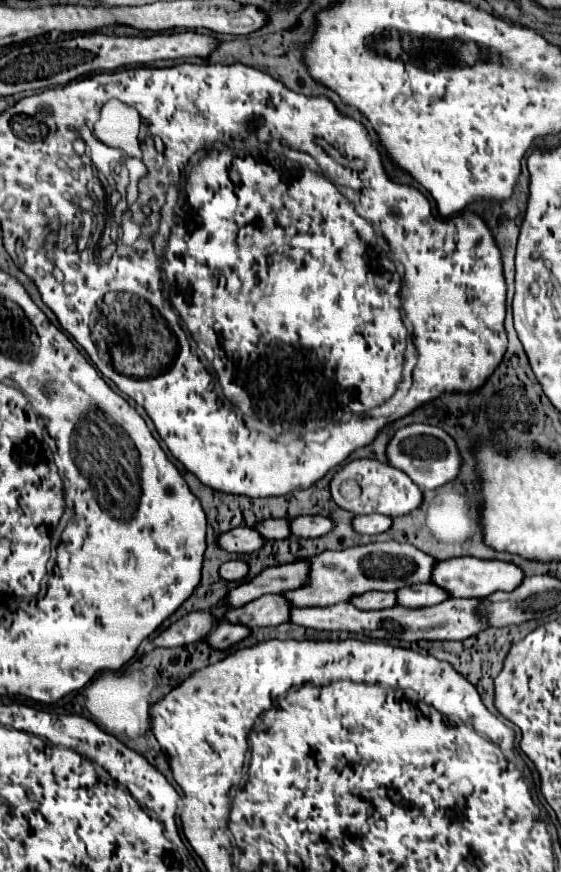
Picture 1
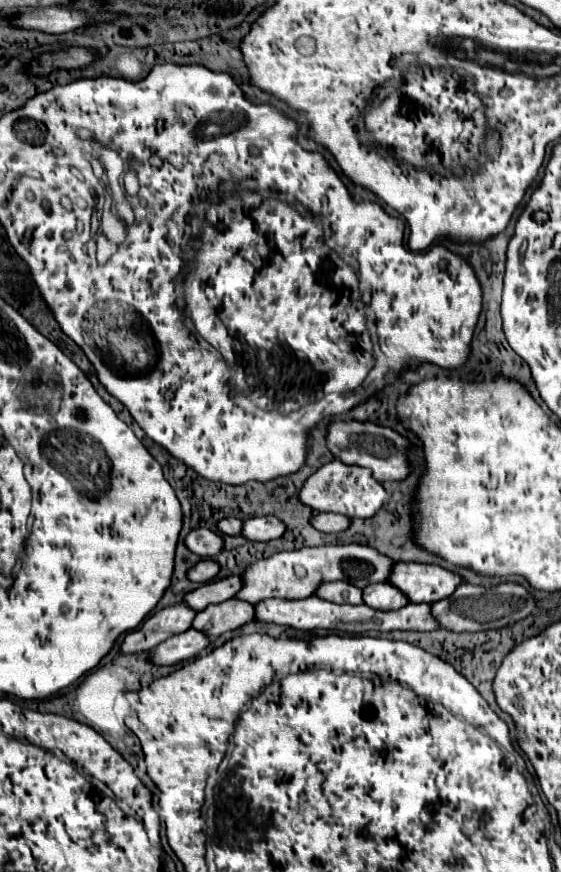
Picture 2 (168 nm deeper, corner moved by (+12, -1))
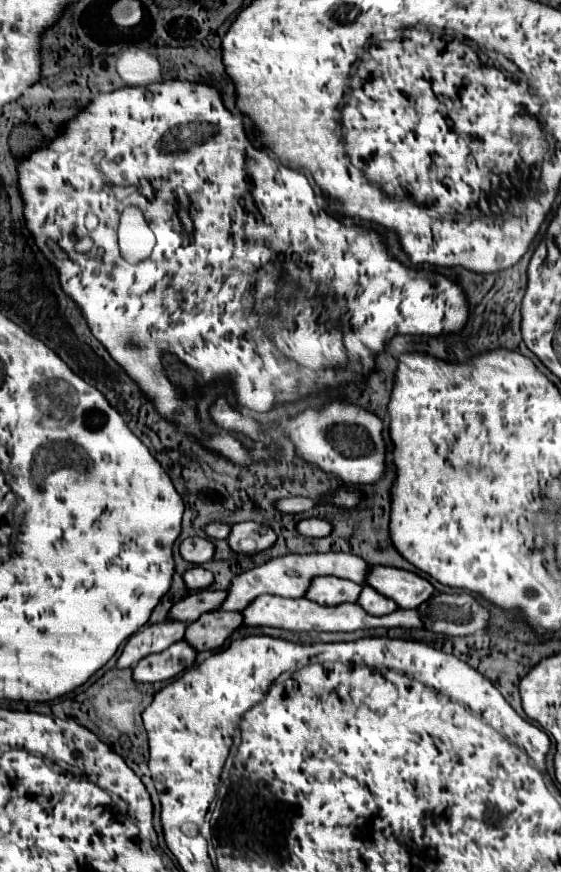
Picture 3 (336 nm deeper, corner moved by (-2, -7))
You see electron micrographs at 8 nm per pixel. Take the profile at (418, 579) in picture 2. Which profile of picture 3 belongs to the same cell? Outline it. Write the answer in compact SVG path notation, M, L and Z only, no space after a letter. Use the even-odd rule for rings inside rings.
M382 565L370 567L364 585L370 585L372 589L392 599L402 609L416 609L434 593L434 587L420 575L396 567L382 567Z

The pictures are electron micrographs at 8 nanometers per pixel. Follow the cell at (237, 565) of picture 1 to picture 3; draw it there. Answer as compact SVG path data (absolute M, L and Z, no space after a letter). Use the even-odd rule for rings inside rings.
M192 567L192 569L188 569L188 571L182 575L182 579L184 579L184 583L186 583L188 589L200 591L200 589L206 589L206 587L212 585L214 575L212 575L210 571L202 569L202 567Z

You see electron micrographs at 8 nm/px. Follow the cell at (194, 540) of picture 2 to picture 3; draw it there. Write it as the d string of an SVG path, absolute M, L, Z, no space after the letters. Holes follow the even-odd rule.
M190 537L180 543L180 555L194 565L202 565L214 557L214 545L202 537Z

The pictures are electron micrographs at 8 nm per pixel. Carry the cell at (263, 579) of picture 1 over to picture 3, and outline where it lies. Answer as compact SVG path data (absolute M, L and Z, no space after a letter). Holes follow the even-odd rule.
M204 589L204 591L192 593L192 595L188 595L186 599L178 601L178 603L170 609L168 619L172 619L172 621L182 621L182 623L192 623L192 621L196 621L202 613L218 609L218 605L222 603L224 597L226 597L226 591L210 591L210 589Z

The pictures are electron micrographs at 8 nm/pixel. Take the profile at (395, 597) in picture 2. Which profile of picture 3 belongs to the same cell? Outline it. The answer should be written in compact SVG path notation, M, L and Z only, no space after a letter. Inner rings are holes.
M364 585L362 595L358 597L356 603L362 605L370 615L388 615L388 613L392 613L392 611L398 609L398 605L396 605L394 601L384 599L382 595L378 595L378 593L376 593L372 587L368 587L368 585Z

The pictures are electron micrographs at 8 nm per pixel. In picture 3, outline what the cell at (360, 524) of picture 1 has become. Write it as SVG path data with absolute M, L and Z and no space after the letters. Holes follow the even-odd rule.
M312 517L312 519L300 519L296 523L296 529L306 535L306 537L326 537L332 533L332 525L324 519L318 519L318 517Z

